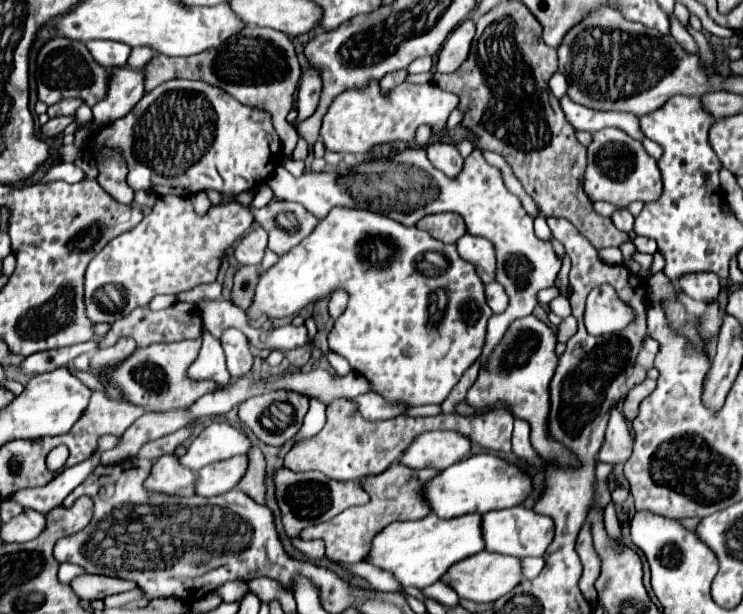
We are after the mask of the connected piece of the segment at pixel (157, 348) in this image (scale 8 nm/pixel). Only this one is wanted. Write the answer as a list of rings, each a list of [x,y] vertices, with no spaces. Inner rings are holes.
[[[201,339],[179,343],[151,343],[151,347],[137,347],[121,365],[107,371],[103,381],[117,387],[125,401],[137,403],[147,411],[167,411],[173,407],[189,407],[201,395],[217,389],[213,381],[193,381],[187,377],[187,367],[195,361],[201,349]]]

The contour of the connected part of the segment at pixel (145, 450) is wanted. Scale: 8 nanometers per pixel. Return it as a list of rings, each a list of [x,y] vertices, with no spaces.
[[[185,427],[185,429],[179,429],[171,435],[165,435],[161,439],[155,439],[155,441],[149,441],[141,447],[139,451],[139,457],[147,457],[147,459],[157,459],[161,455],[167,455],[167,453],[175,453],[175,449],[179,445],[183,445],[183,441],[187,441],[191,437],[193,429],[191,427]]]

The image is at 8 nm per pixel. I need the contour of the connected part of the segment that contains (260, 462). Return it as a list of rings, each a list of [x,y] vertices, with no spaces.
[[[253,447],[249,451],[249,469],[247,469],[243,481],[239,481],[239,489],[245,491],[247,495],[251,495],[259,505],[265,505],[265,493],[267,493],[265,479],[267,479],[265,457],[259,447]]]

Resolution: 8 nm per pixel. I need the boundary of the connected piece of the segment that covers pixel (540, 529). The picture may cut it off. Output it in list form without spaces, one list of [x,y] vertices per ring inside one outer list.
[[[511,507],[501,511],[489,511],[483,515],[483,537],[487,551],[515,555],[515,557],[543,557],[551,539],[555,537],[555,523],[547,515],[539,515],[533,509]]]

